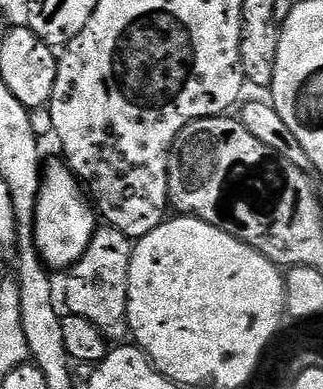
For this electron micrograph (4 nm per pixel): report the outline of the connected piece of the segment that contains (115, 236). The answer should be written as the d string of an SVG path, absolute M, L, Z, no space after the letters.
M110 227L96 228L88 249L66 274L68 276L66 312L88 320L111 343L122 342L129 333L127 292L132 248L132 238L126 237L121 231Z

